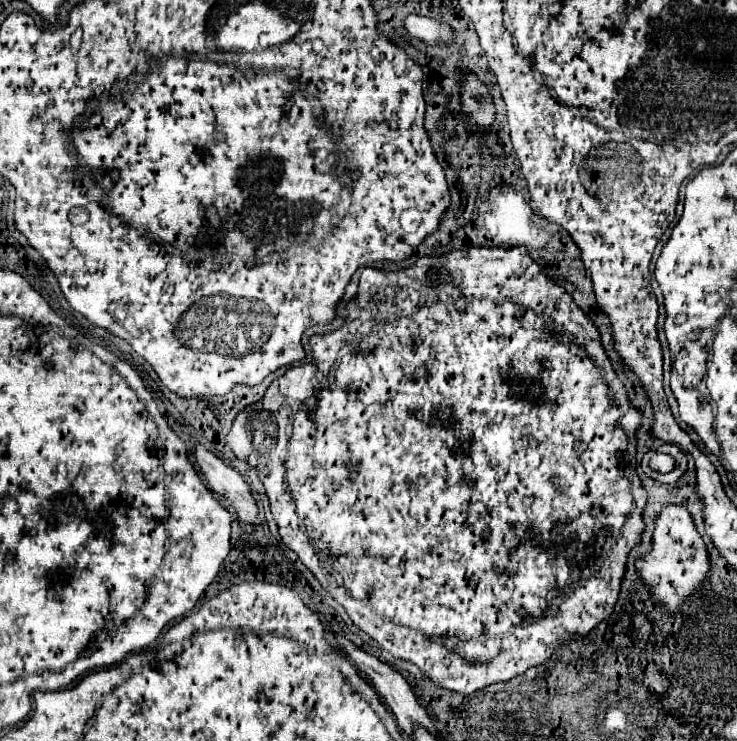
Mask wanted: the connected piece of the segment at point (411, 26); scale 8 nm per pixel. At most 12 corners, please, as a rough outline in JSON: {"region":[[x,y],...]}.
{"region":[[409,15],[405,29],[425,43],[451,41],[451,29],[435,19]]}

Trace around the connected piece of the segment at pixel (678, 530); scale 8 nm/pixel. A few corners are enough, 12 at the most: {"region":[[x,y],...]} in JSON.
{"region":[[665,507],[637,569],[669,611],[699,589],[709,553],[685,507]]}

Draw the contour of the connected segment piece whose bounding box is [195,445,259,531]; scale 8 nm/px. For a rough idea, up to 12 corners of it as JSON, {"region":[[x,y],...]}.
{"region":[[203,445],[195,463],[209,489],[235,511],[241,529],[259,525],[243,477]]}

